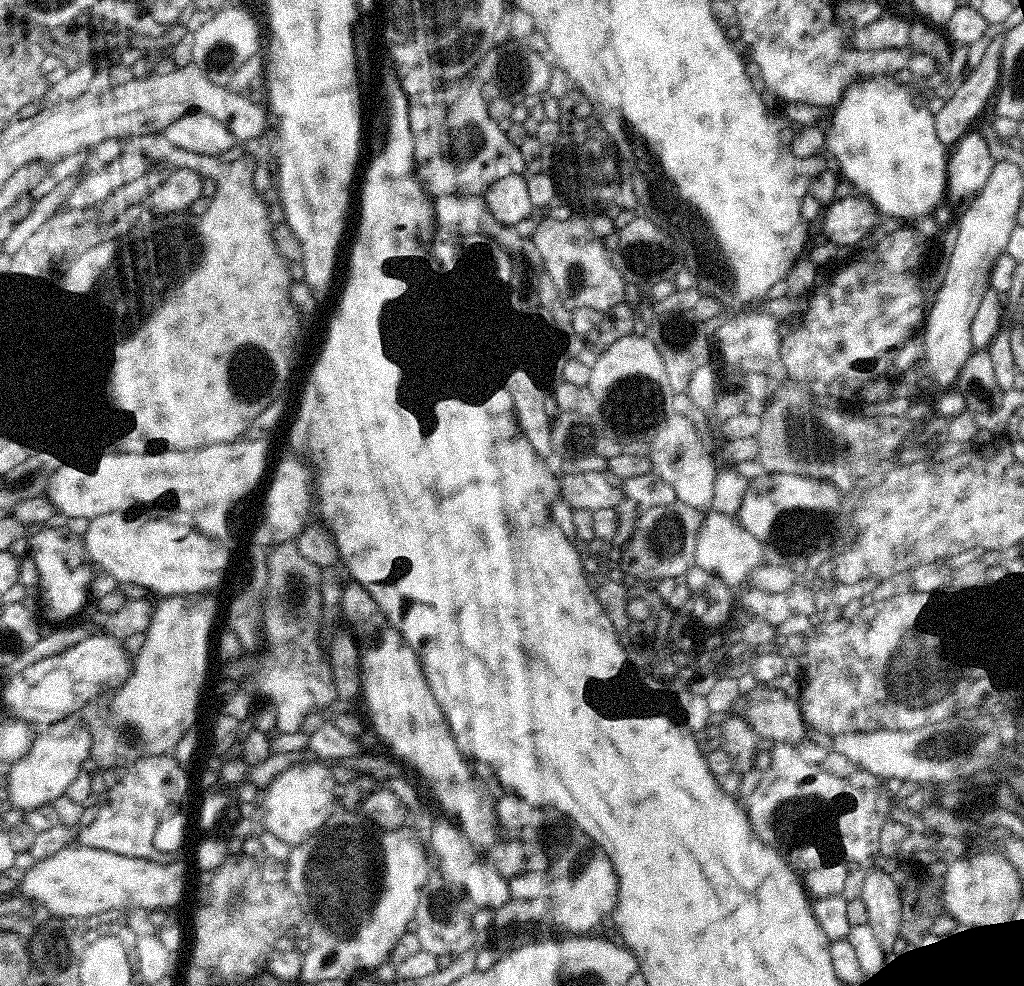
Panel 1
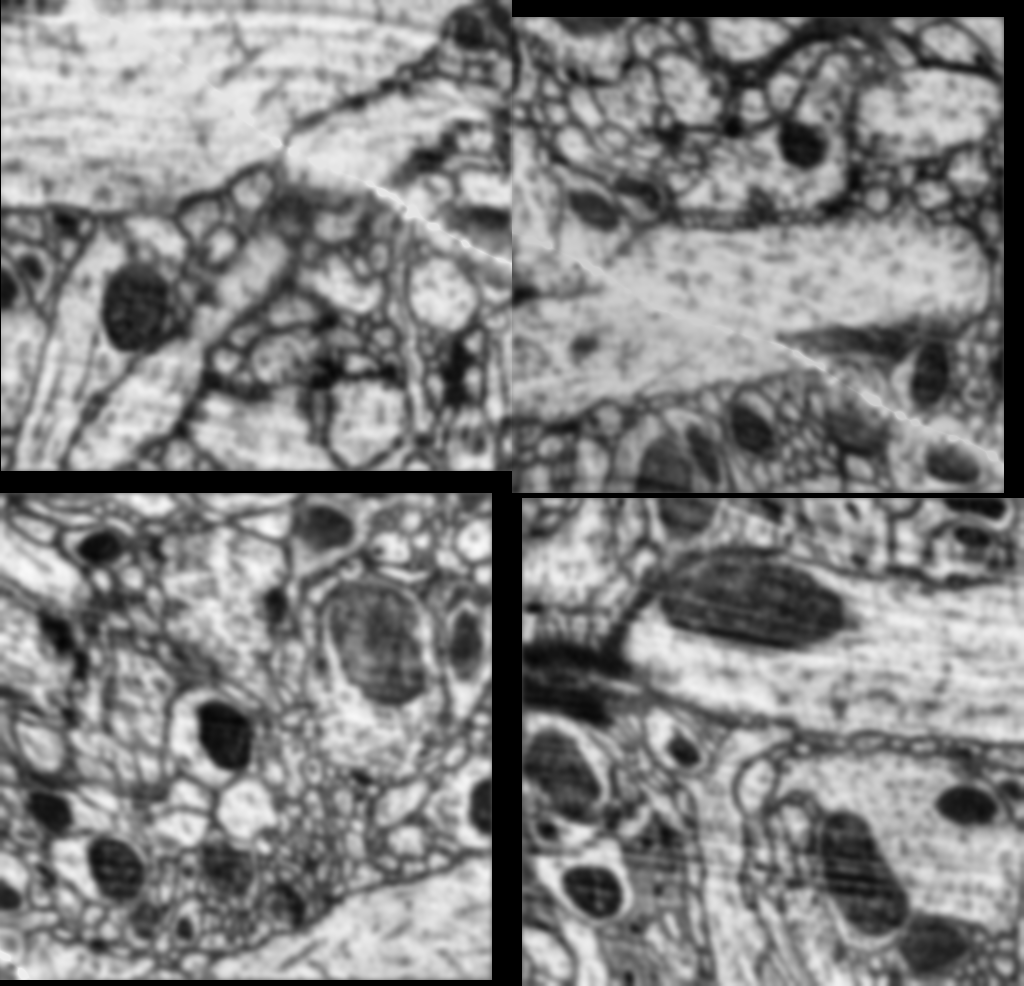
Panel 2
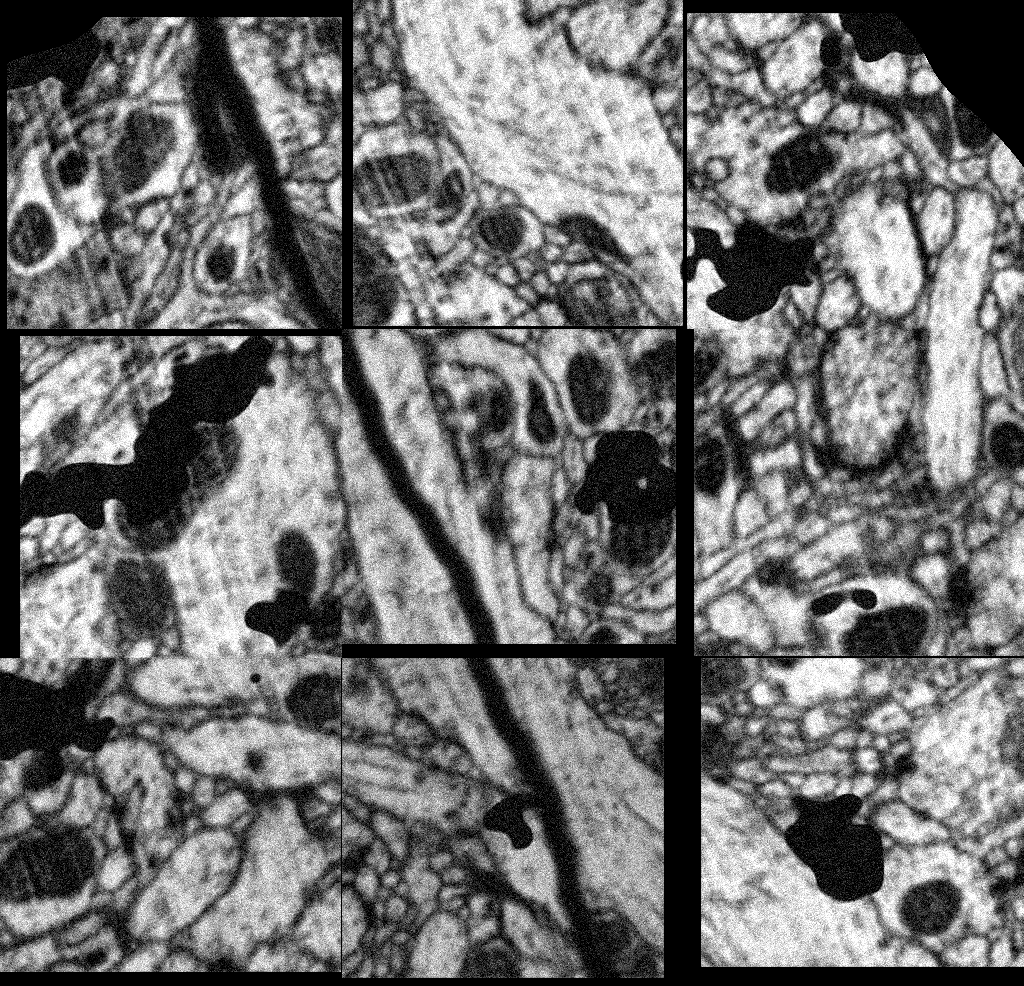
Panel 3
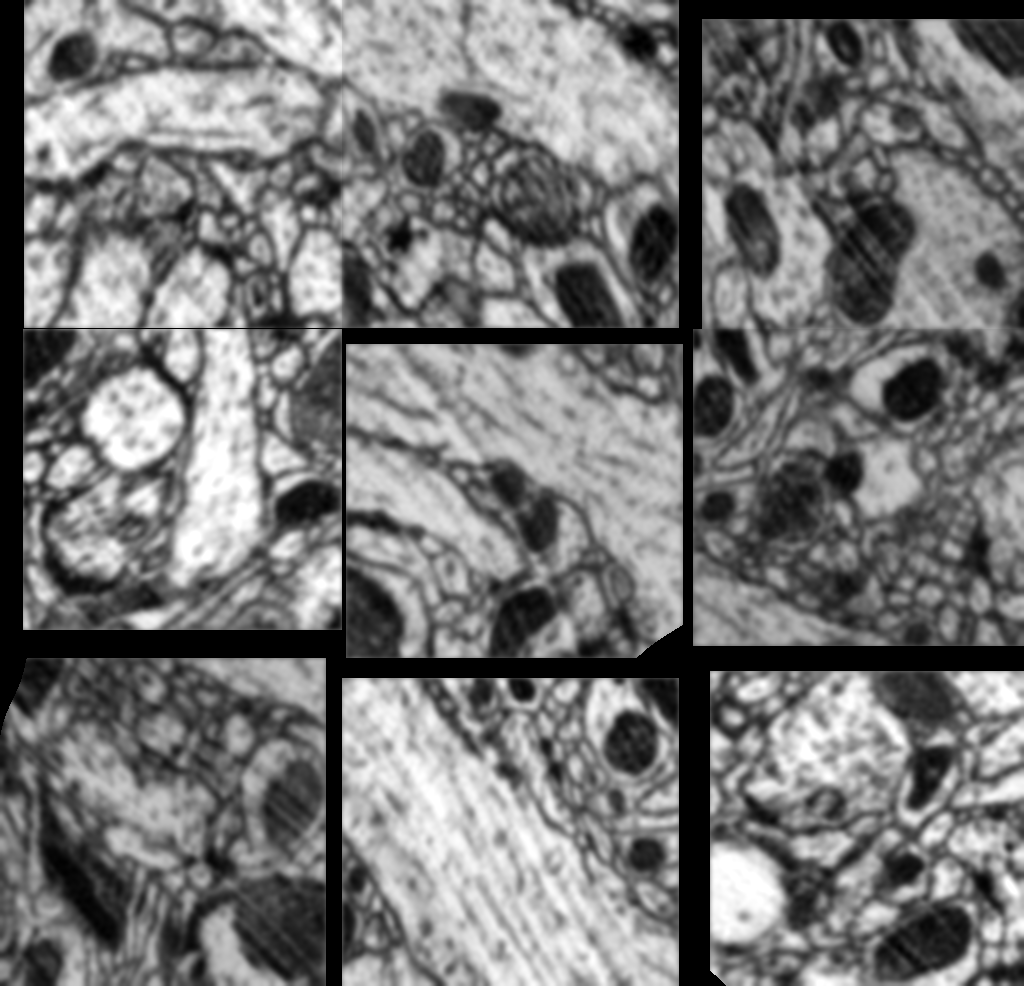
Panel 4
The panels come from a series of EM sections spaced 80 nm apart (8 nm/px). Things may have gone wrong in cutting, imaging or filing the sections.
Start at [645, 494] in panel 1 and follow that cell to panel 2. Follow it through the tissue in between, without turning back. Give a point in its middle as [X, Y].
[189, 870]

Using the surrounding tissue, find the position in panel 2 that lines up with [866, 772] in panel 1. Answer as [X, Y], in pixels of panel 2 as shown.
[467, 741]

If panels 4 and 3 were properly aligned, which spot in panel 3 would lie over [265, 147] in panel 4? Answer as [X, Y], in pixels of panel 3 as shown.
[440, 834]

